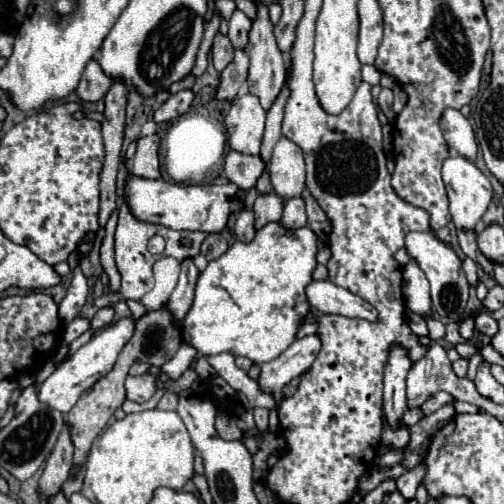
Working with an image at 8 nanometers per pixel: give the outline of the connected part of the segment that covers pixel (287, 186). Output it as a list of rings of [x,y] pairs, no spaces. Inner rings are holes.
[[[281,137],[273,149],[269,173],[273,191],[281,199],[299,197],[305,187],[305,161],[301,149],[293,141]]]

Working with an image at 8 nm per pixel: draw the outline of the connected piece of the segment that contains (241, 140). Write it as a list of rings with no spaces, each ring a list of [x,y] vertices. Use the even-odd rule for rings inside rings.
[[[247,93],[235,99],[225,117],[225,125],[231,149],[247,155],[259,155],[265,127],[265,109],[255,95]]]

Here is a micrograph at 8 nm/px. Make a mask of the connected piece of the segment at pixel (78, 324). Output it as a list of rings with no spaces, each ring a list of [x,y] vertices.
[[[77,317],[73,319],[71,323],[67,323],[63,327],[63,333],[61,333],[61,341],[63,345],[69,345],[73,339],[77,339],[81,333],[85,333],[89,329],[89,319],[83,319],[83,317]]]

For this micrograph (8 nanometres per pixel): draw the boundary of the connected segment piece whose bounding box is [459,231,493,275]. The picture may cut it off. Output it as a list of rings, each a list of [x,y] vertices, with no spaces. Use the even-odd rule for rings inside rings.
[[[459,231],[459,245],[463,249],[463,253],[473,259],[477,265],[483,267],[483,271],[487,275],[493,275],[493,263],[489,259],[485,259],[485,255],[481,255],[481,251],[477,249],[477,241],[475,241],[475,231]]]

